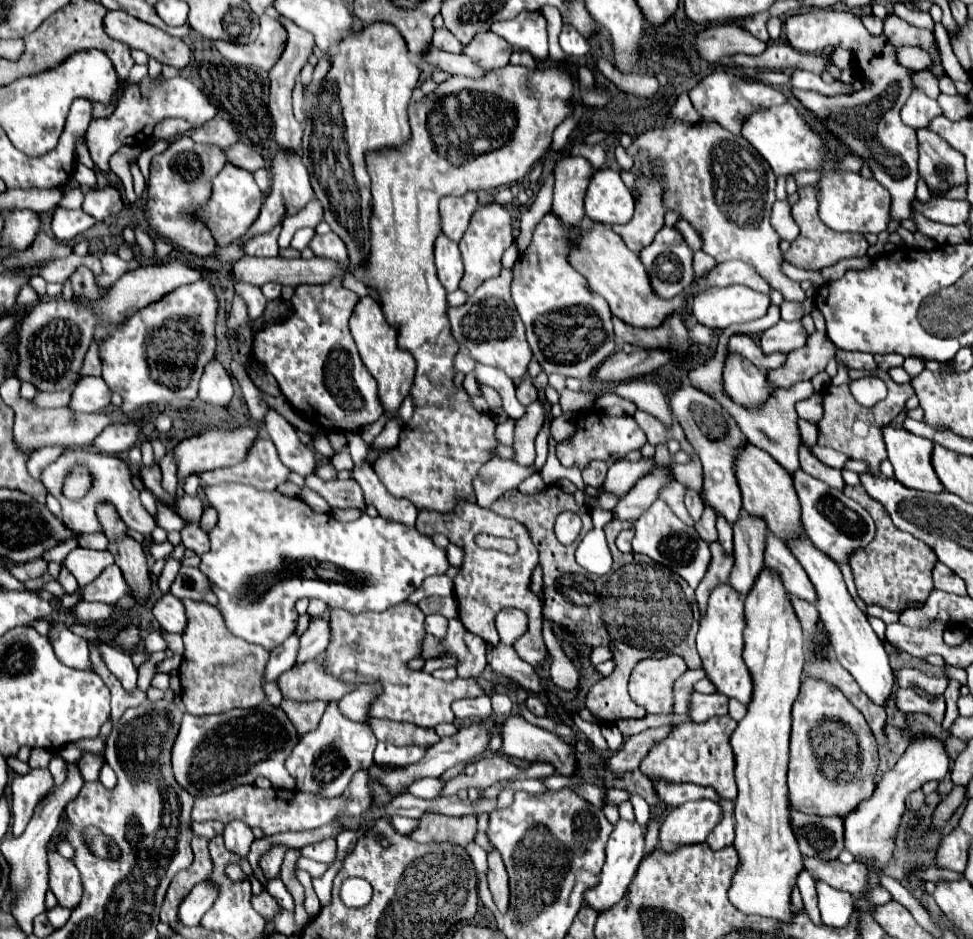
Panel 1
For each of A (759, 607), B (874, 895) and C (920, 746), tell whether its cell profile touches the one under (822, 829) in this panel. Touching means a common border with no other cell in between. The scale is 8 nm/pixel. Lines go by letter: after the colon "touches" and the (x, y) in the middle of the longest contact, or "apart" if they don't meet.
A: touches (794, 834)
B: apart
C: touches (844, 834)

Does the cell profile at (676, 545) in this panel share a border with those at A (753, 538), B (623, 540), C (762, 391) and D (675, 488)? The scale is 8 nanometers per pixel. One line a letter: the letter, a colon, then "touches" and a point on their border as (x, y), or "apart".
A: apart
B: touches (632, 539)
C: apart
D: touches (671, 510)

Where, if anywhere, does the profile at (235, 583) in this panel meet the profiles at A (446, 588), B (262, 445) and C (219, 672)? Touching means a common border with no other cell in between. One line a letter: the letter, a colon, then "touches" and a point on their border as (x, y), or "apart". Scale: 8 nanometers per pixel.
A: touches (422, 582)
B: touches (241, 483)
C: touches (235, 634)

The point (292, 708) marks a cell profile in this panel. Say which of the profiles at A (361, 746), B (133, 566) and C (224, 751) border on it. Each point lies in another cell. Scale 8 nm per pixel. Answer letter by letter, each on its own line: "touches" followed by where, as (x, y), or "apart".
A: touches (317, 726)
B: apart
C: touches (290, 720)

